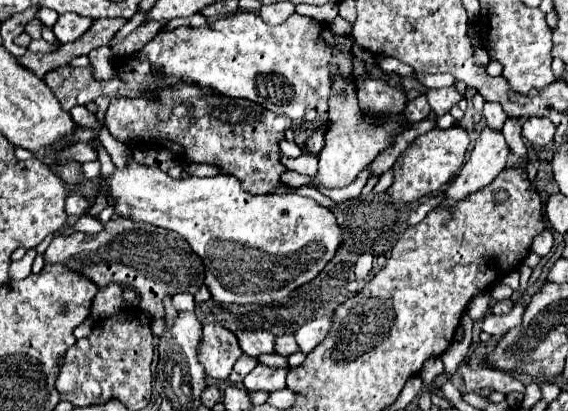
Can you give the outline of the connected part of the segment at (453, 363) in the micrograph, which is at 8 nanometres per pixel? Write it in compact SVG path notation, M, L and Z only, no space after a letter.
M464 313L461 319L461 325L465 332L463 339L459 342L452 342L450 347L440 356L445 370L457 370L464 357L467 355L472 341L473 324L474 321L467 313Z

